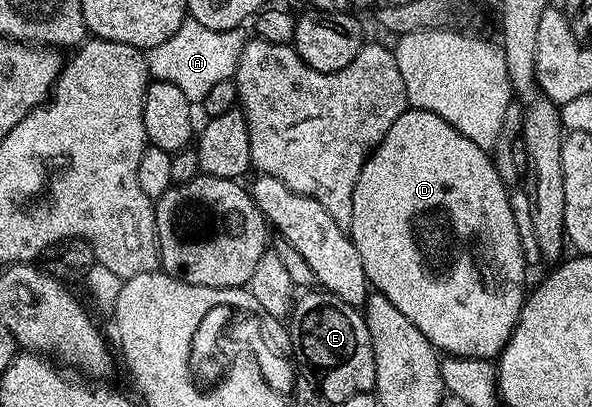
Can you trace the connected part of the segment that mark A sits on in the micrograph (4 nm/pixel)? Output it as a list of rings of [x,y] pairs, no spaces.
[[[185,19],[178,32],[171,38],[163,41],[162,44],[156,45],[154,48],[145,53],[147,60],[148,73],[155,81],[172,82],[176,86],[182,88],[187,98],[193,104],[201,103],[208,92],[218,84],[218,82],[233,79],[238,64],[241,58],[242,48],[248,41],[248,35],[243,27],[236,27],[228,30],[216,30],[203,27],[198,21]]]

